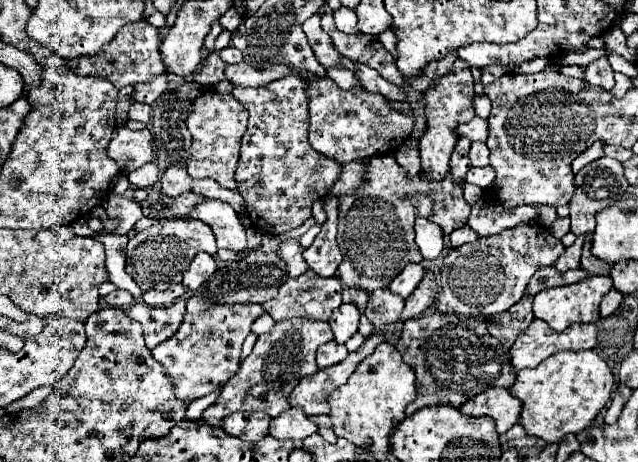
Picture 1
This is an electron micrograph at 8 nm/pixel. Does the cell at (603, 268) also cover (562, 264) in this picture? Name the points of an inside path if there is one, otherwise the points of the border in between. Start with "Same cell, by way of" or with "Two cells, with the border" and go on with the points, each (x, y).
Two cells, with the border (581, 267), (582, 249), (586, 240), (586, 235)

